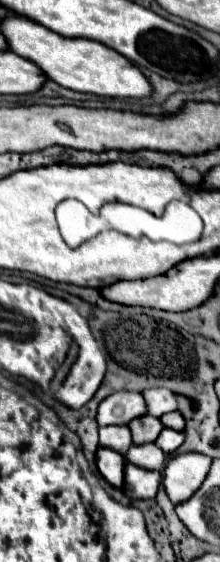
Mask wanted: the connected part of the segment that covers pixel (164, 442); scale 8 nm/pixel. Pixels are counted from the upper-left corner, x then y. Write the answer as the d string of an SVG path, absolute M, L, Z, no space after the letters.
M164 428L164 430L160 432L160 436L156 438L158 448L164 450L166 454L174 452L182 442L184 442L184 434L182 434L182 432L176 432L176 430L170 430L170 428Z

